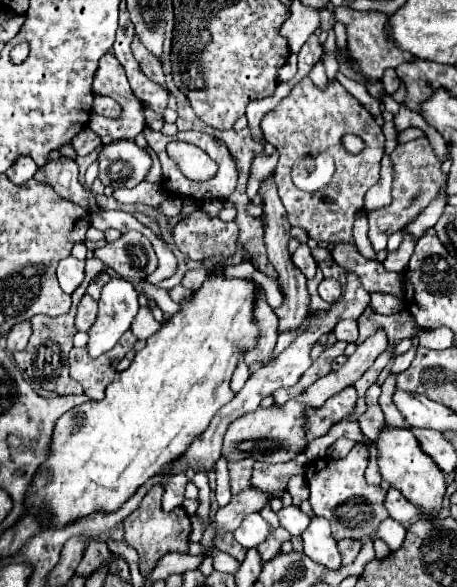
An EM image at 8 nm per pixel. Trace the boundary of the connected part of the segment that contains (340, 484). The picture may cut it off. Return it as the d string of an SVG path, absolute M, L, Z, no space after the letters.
M355 445L347 457L333 459L321 457L309 463L305 471L305 481L309 485L309 503L313 513L321 513L331 521L331 531L337 541L341 539L357 539L357 541L373 541L373 535L383 519L389 517L385 509L387 491L381 487L367 485L365 481L367 469L367 449L363 445Z

